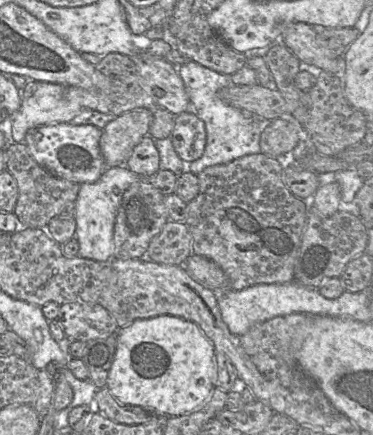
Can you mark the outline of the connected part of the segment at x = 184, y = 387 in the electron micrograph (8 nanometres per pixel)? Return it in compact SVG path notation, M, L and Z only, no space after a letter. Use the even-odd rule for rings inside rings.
M160 315L120 328L106 386L116 400L167 417L193 412L210 397L215 379L215 349L192 321Z

